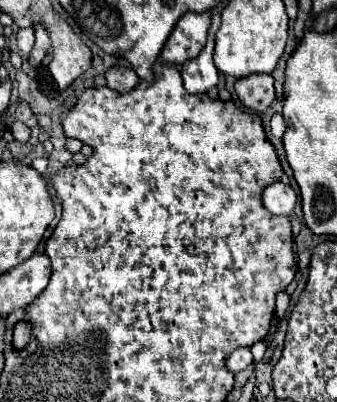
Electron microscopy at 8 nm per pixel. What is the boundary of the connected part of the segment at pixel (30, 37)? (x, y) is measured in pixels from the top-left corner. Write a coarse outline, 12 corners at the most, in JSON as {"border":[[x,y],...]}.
{"border":[[20,29],[16,35],[22,55],[28,55],[34,47],[34,29]]}

